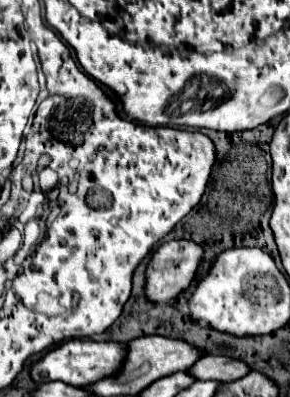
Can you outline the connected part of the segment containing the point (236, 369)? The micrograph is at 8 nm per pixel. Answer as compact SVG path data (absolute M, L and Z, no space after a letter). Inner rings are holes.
M201 357L195 361L189 369L189 375L197 381L237 381L239 377L245 377L249 373L249 367L231 357Z

